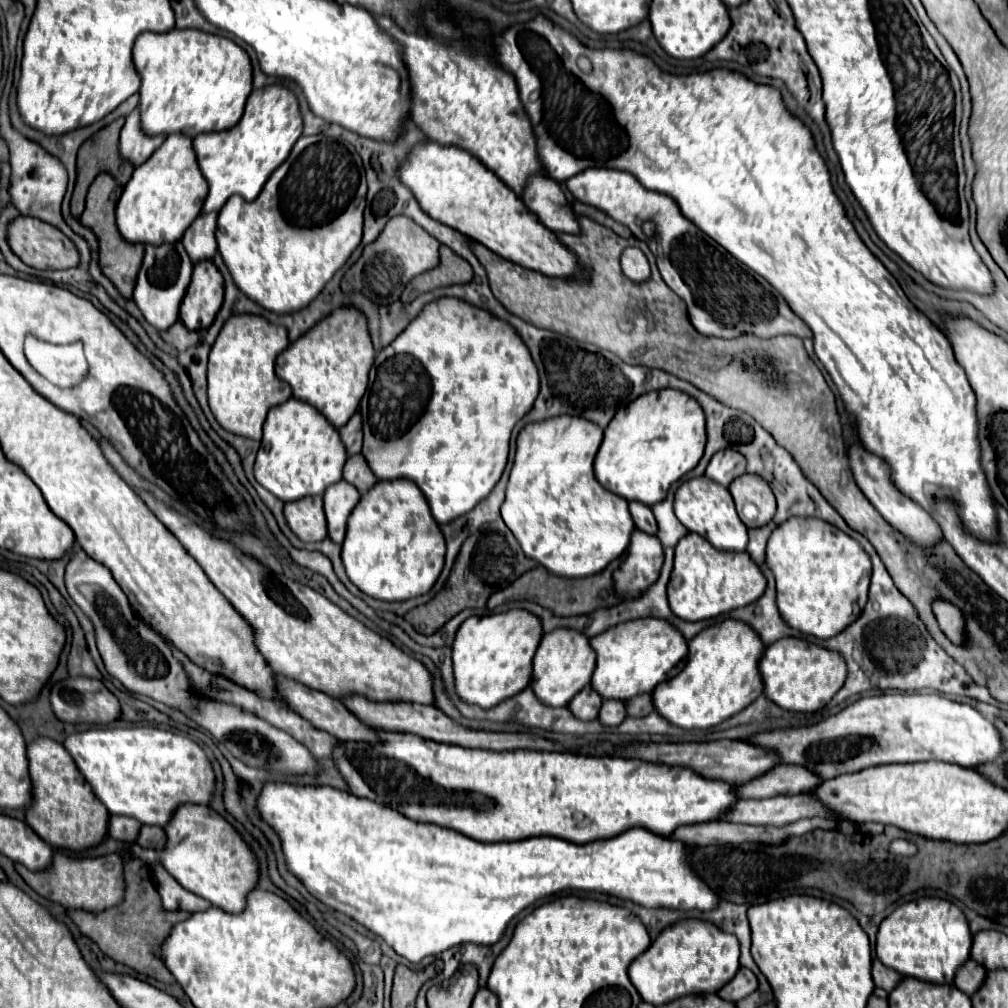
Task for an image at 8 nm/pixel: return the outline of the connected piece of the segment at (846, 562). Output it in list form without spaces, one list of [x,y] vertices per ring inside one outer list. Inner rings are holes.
[[[792,517],[778,525],[766,547],[766,565],[776,579],[776,605],[784,623],[816,639],[836,637],[860,613],[868,601],[870,557],[846,533],[812,517]]]

